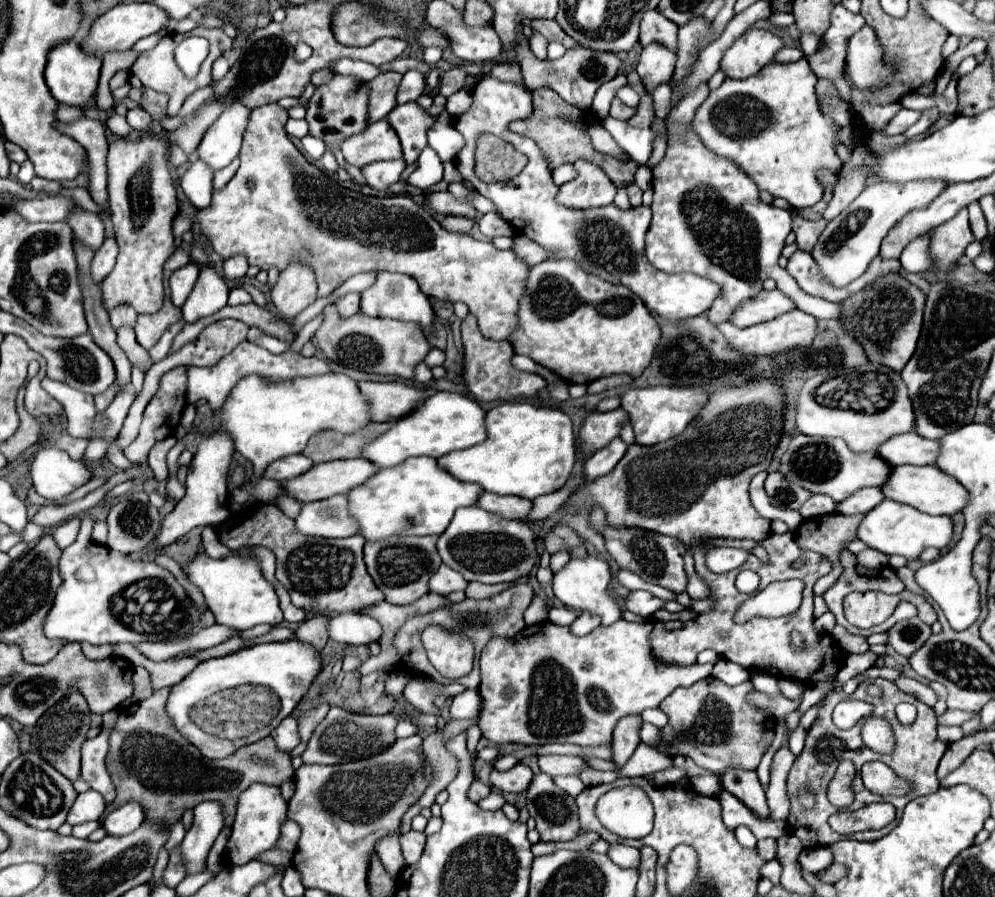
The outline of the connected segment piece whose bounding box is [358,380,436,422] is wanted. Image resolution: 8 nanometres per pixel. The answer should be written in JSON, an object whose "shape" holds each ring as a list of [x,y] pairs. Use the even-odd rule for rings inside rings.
{"shape":[[[360,382],[360,390],[368,396],[372,404],[372,422],[386,422],[386,420],[398,420],[404,418],[408,412],[416,410],[418,404],[422,404],[428,396],[432,396],[436,390],[434,388],[416,388],[404,382]]]}

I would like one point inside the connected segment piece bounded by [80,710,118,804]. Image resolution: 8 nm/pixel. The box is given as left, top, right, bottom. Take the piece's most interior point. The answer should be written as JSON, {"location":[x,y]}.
{"location":[94,751]}

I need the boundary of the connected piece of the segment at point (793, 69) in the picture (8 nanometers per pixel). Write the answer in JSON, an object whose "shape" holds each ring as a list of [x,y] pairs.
{"shape":[[[804,58],[790,64],[772,62],[744,80],[726,78],[696,110],[694,130],[708,150],[732,160],[760,190],[784,198],[796,210],[814,206],[824,192],[818,172],[842,166],[834,152],[836,134],[818,108],[814,84],[816,74]]]}

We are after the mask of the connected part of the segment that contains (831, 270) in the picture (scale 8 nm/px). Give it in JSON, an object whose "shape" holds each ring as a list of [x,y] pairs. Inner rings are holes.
{"shape":[[[910,180],[910,182],[874,182],[868,184],[862,194],[842,210],[832,222],[828,222],[826,230],[818,236],[816,246],[812,248],[812,258],[816,260],[820,274],[824,280],[836,288],[842,288],[862,276],[870,262],[878,256],[882,238],[890,232],[890,228],[900,222],[908,212],[926,208],[936,196],[944,192],[948,182],[944,180]]]}

